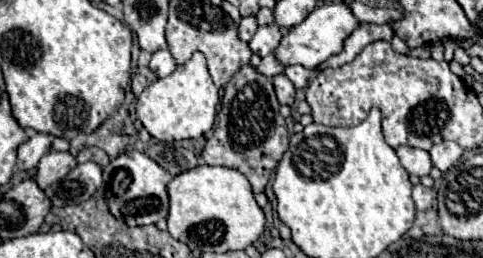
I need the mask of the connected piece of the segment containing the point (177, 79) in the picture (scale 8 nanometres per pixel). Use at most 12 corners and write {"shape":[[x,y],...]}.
{"shape":[[195,52],[137,98],[159,142],[213,128],[219,88]]}

